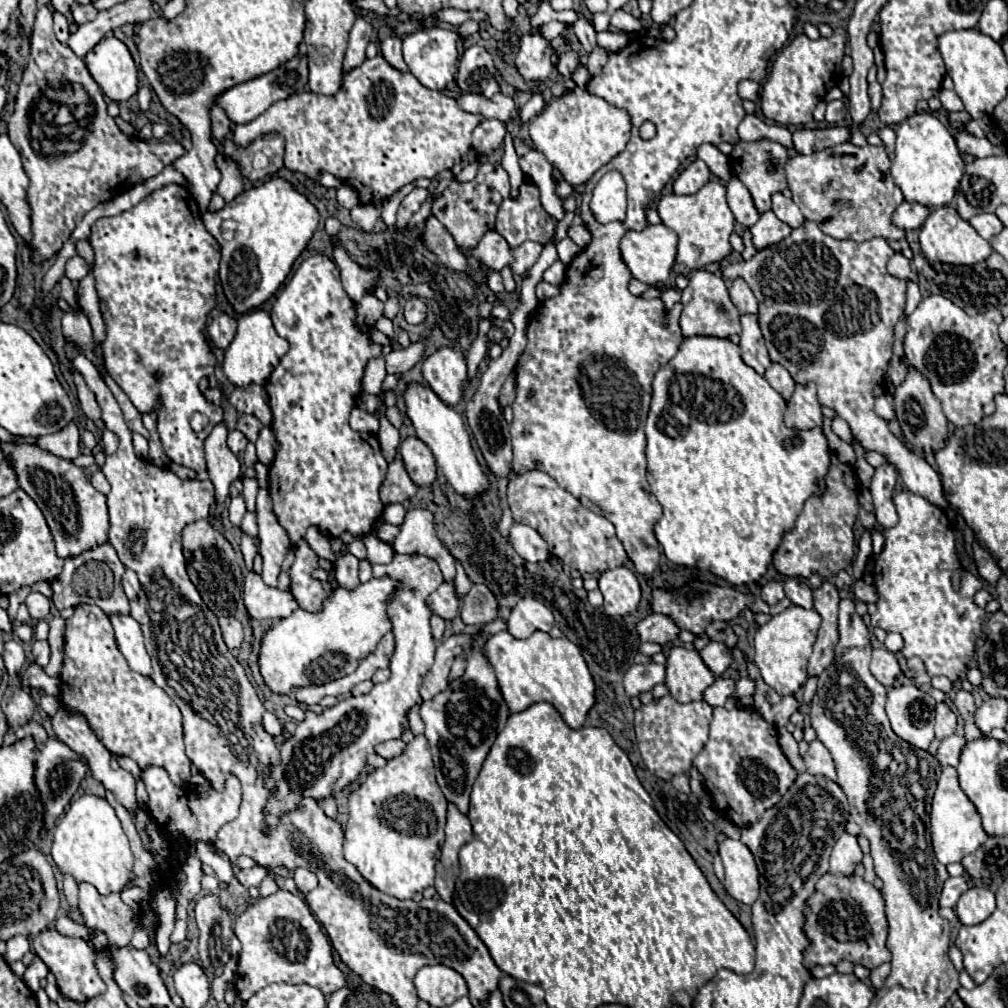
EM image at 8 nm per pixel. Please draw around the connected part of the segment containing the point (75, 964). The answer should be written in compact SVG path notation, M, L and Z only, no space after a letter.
M43 929L35 939L33 939L33 949L37 953L37 957L49 967L49 971L55 975L59 991L75 1001L87 1001L99 993L105 991L105 983L99 979L95 965L93 965L93 951L89 949L89 945L79 939L79 937L67 937L61 935L59 931L51 931L51 929Z

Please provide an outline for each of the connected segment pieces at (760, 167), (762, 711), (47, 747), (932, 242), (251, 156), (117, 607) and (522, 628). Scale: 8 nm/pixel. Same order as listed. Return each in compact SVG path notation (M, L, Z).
M759 139L759 141L751 141L751 143L739 141L733 147L733 153L731 153L733 173L751 191L755 207L757 207L759 213L771 209L771 195L775 191L787 189L787 175L785 175L785 163L787 161L789 161L789 151L777 141L769 141L769 139Z
M743 653L743 659L747 663L747 671L749 671L749 677L757 681L757 691L753 695L755 699L755 709L759 711L759 715L763 719L767 719L769 723L777 725L777 727L785 727L789 723L789 717L793 711L799 709L799 703L793 695L789 697L781 697L777 695L771 687L767 687L759 675L759 667Z
M49 737L47 743L41 747L37 755L35 783L39 783L39 793L43 795L43 803L47 803L47 827L45 829L49 829L55 823L55 819L65 811L65 805L69 805L73 795L77 793L87 771L89 767L87 767L85 757L71 751L71 747L67 747L67 743L63 743L61 739Z
M937 207L931 211L927 221L921 227L919 233L921 251L929 261L941 261L951 265L975 265L985 261L991 255L991 245L971 227L969 221L961 219L955 207Z
M279 133L261 135L247 147L239 147L231 137L227 137L223 147L225 155L239 165L243 177L251 181L263 181L283 169L285 139Z
M101 543L95 549L87 549L81 555L65 559L65 567L55 579L53 585L53 603L61 611L65 607L77 605L77 603L91 603L101 607L105 613L129 613L129 599L121 587L121 575L125 567L117 557L117 551L111 547L111 543Z
M521 599L507 619L507 631L515 639L527 639L535 631L551 631L555 619L553 613L537 599Z

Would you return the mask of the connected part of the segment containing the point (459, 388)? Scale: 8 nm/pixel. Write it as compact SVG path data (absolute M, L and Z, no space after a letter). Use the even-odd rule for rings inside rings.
M441 347L423 361L423 377L443 403L459 403L467 379L465 353L461 349Z

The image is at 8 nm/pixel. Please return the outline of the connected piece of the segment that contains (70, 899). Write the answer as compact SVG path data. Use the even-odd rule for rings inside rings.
M65 879L63 881L65 885L63 885L63 895L65 895L65 899L67 899L67 903L69 903L69 909L71 909L71 913L75 913L77 911L77 903L79 903L79 897L77 897L77 883L73 881L73 879Z

